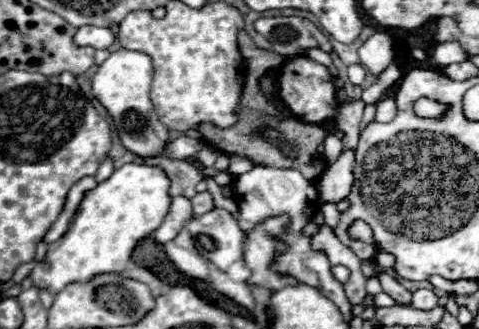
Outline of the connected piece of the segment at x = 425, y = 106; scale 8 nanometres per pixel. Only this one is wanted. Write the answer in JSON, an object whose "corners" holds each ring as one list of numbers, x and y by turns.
{"corners":[[422,97,415,101,414,112,423,118,443,118,445,112,449,112,449,106]]}

